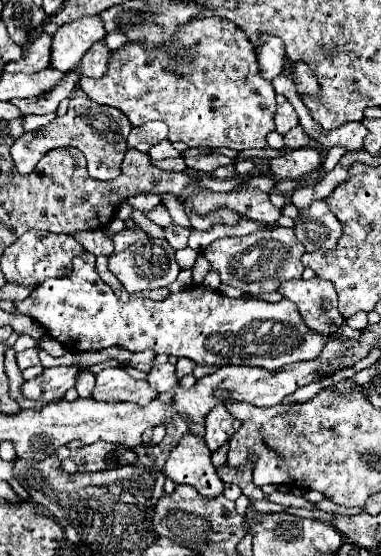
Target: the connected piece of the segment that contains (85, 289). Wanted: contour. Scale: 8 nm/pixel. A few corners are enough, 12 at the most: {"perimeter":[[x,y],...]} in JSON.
{"perimeter":[[95,255],[18,313],[62,345],[280,369],[330,339],[288,299],[116,299]]}

